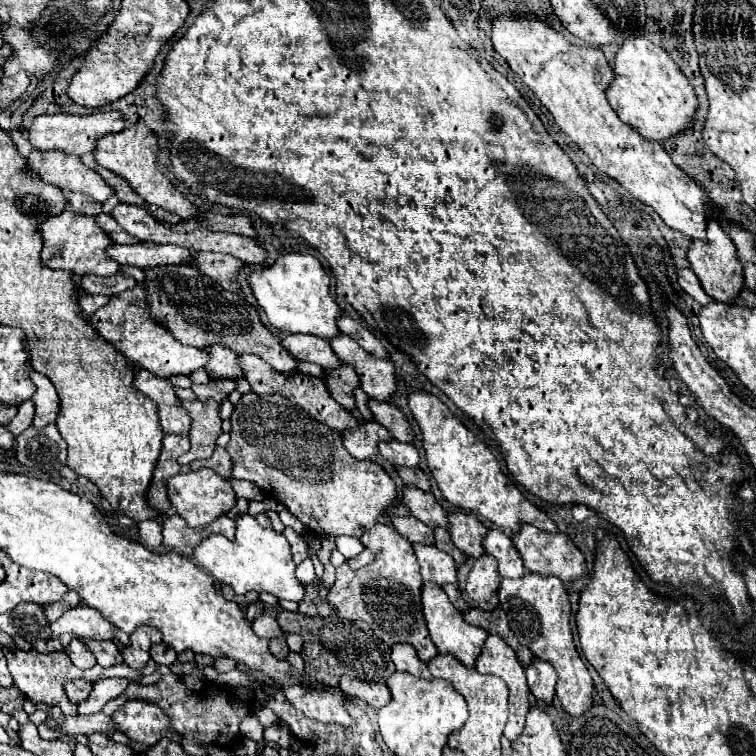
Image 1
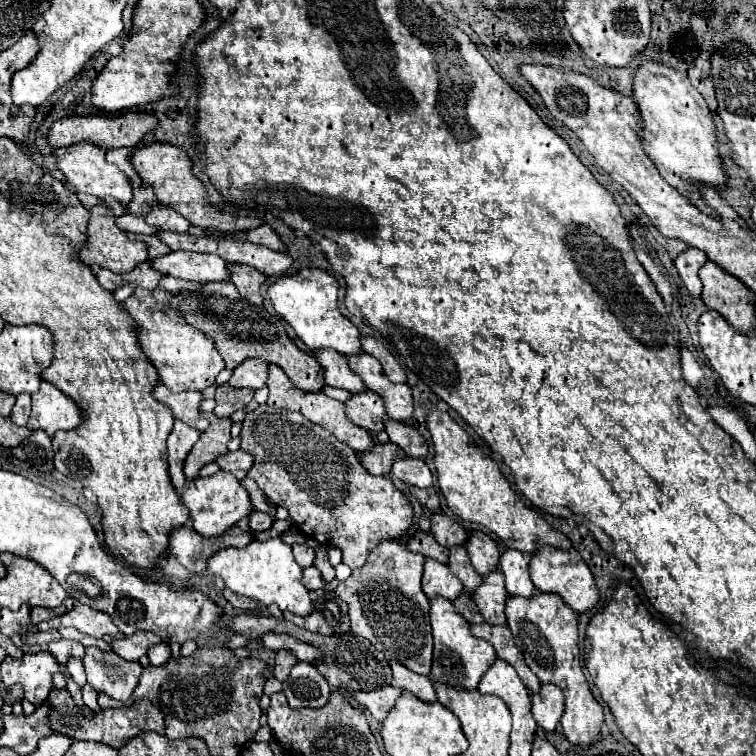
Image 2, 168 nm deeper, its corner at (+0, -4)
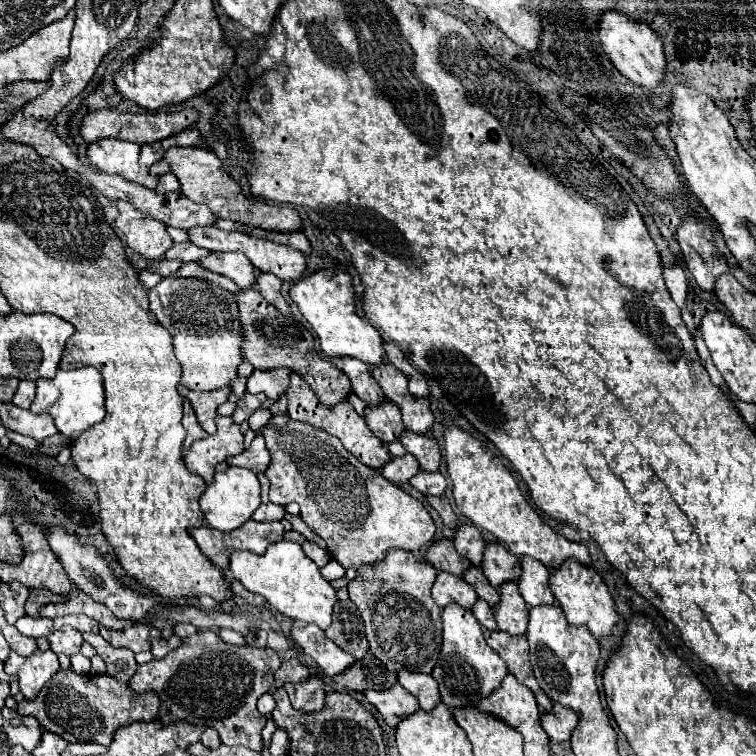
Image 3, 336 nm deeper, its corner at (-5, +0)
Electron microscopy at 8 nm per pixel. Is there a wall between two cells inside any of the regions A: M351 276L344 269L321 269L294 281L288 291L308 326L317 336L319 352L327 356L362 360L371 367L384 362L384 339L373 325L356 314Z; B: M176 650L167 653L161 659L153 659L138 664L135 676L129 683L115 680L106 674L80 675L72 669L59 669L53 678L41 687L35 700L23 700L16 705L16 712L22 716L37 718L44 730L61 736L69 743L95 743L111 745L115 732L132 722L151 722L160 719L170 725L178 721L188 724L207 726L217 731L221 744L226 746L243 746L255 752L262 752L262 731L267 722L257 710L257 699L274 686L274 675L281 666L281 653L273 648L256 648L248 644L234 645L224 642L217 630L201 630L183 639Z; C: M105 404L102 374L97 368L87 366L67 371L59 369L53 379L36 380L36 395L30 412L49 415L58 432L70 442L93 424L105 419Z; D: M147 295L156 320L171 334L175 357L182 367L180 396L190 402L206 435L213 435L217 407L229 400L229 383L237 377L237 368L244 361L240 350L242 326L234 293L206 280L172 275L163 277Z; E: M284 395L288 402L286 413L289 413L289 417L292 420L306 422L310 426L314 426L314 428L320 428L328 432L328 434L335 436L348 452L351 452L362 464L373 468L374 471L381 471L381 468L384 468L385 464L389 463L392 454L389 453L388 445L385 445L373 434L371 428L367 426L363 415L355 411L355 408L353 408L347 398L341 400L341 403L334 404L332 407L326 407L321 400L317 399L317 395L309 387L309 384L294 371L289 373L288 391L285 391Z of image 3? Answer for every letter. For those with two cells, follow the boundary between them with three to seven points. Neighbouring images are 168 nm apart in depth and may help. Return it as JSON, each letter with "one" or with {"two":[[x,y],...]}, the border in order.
{"A":"one","B":{"two":[[128,683],[127,685],[132,691],[154,691],[158,695],[159,718]]},"C":"one","D":{"two":[[180,386],[195,391],[227,387]]},"E":"one"}

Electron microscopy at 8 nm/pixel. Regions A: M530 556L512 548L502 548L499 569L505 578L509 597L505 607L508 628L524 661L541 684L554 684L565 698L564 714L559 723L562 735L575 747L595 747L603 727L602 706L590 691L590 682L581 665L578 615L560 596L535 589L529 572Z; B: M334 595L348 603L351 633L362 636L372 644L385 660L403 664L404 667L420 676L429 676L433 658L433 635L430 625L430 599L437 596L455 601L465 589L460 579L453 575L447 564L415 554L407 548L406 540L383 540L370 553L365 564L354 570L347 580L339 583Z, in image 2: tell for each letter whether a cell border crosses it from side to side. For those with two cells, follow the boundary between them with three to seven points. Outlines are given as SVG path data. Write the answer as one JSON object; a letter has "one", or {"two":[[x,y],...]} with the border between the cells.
{"A":{"two":[[535,589],[529,598],[521,598],[515,595],[509,596]]},"B":{"two":[[427,559],[423,564],[420,586],[423,593],[429,599]]}}

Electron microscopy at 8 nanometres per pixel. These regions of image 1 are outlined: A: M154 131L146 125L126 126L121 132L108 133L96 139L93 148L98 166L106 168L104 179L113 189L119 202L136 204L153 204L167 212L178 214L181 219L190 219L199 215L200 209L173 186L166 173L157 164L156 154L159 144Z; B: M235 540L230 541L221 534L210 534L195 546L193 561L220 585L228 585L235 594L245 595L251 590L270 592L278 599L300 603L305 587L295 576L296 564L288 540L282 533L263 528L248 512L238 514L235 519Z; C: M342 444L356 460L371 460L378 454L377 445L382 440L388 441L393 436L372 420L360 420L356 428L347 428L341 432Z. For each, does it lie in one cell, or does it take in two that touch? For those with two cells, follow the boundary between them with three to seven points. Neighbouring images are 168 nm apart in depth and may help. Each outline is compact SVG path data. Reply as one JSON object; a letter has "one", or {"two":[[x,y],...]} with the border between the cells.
{"A":{"two":[[108,170],[110,169],[117,173],[146,203]]},"B":"one","C":"one"}

